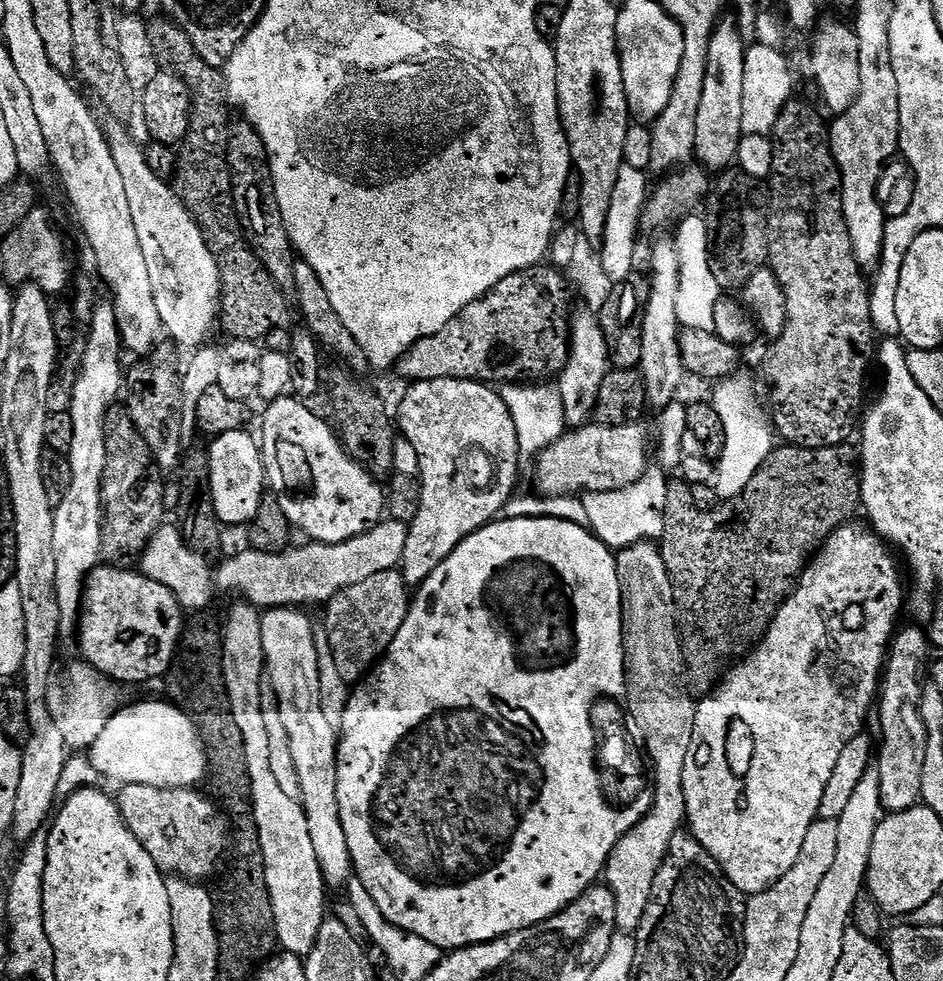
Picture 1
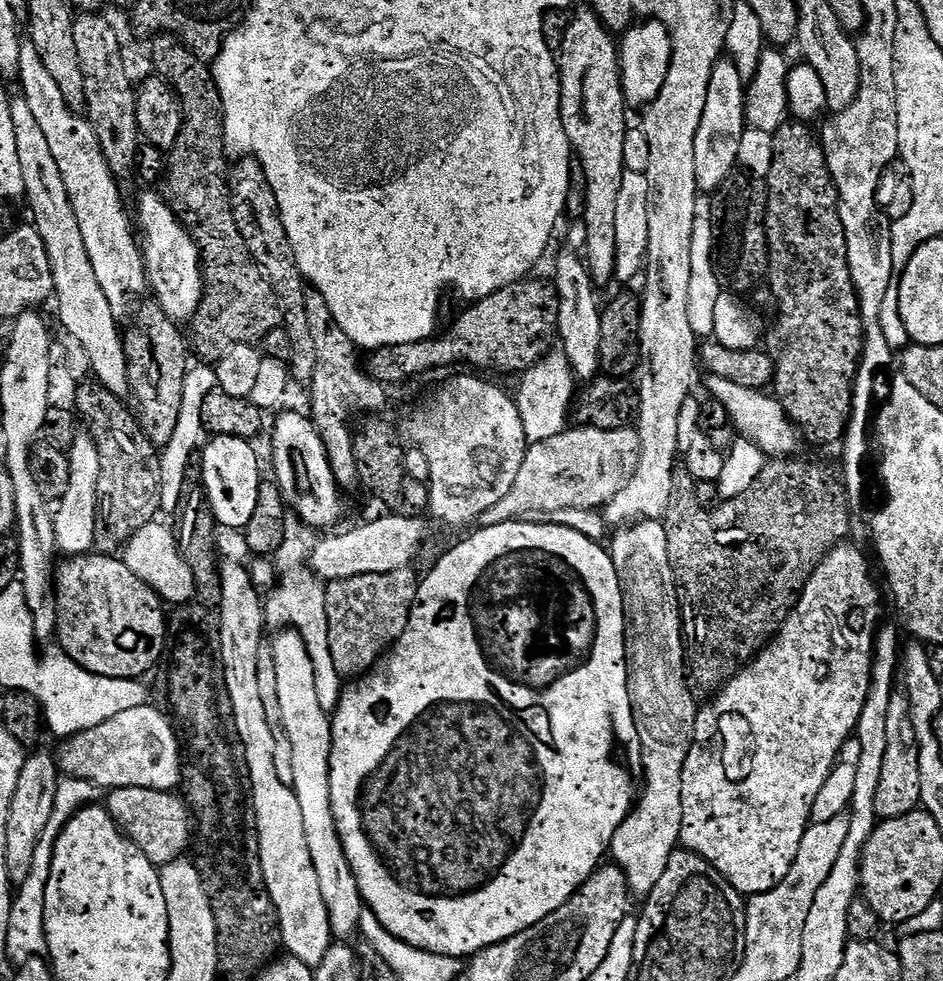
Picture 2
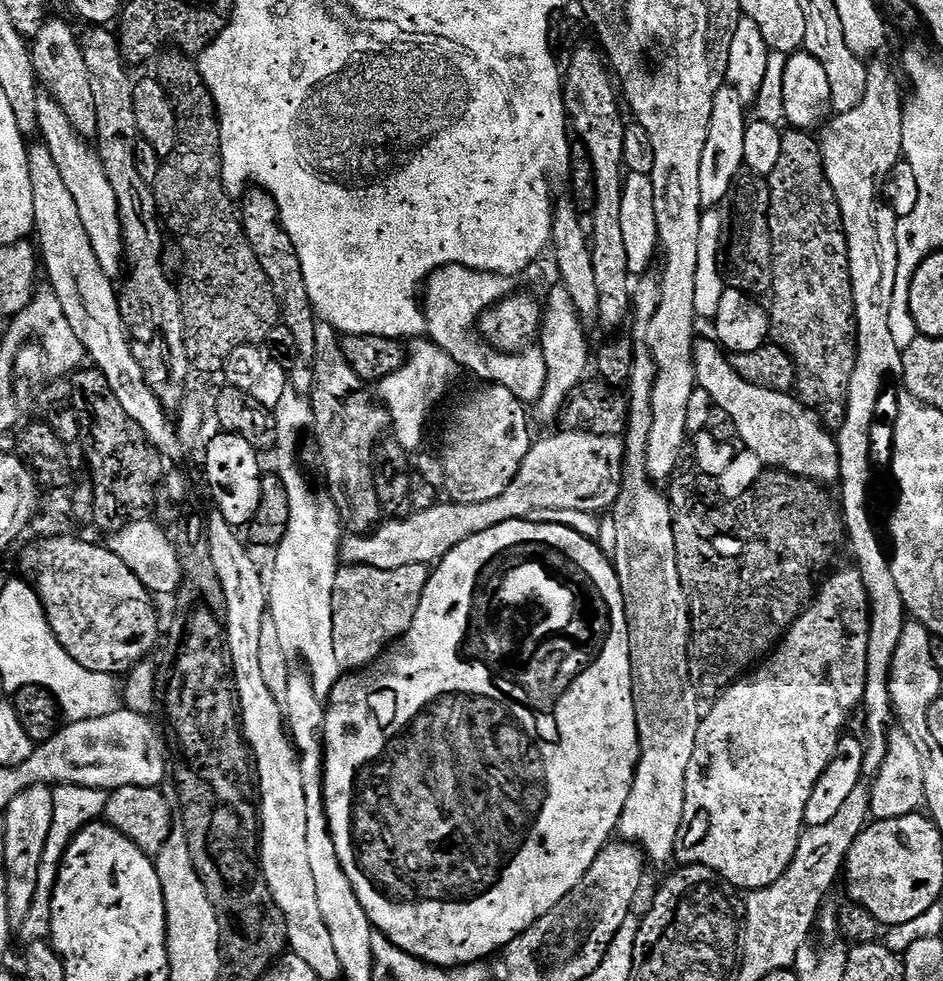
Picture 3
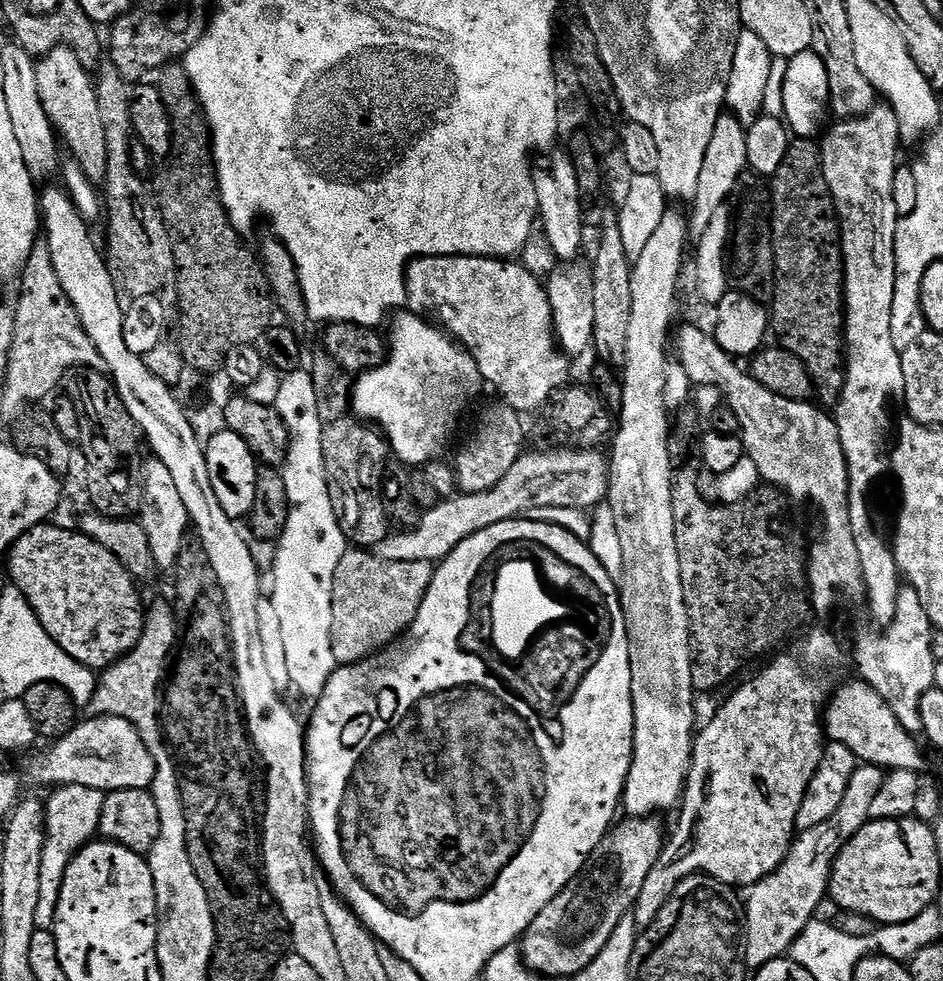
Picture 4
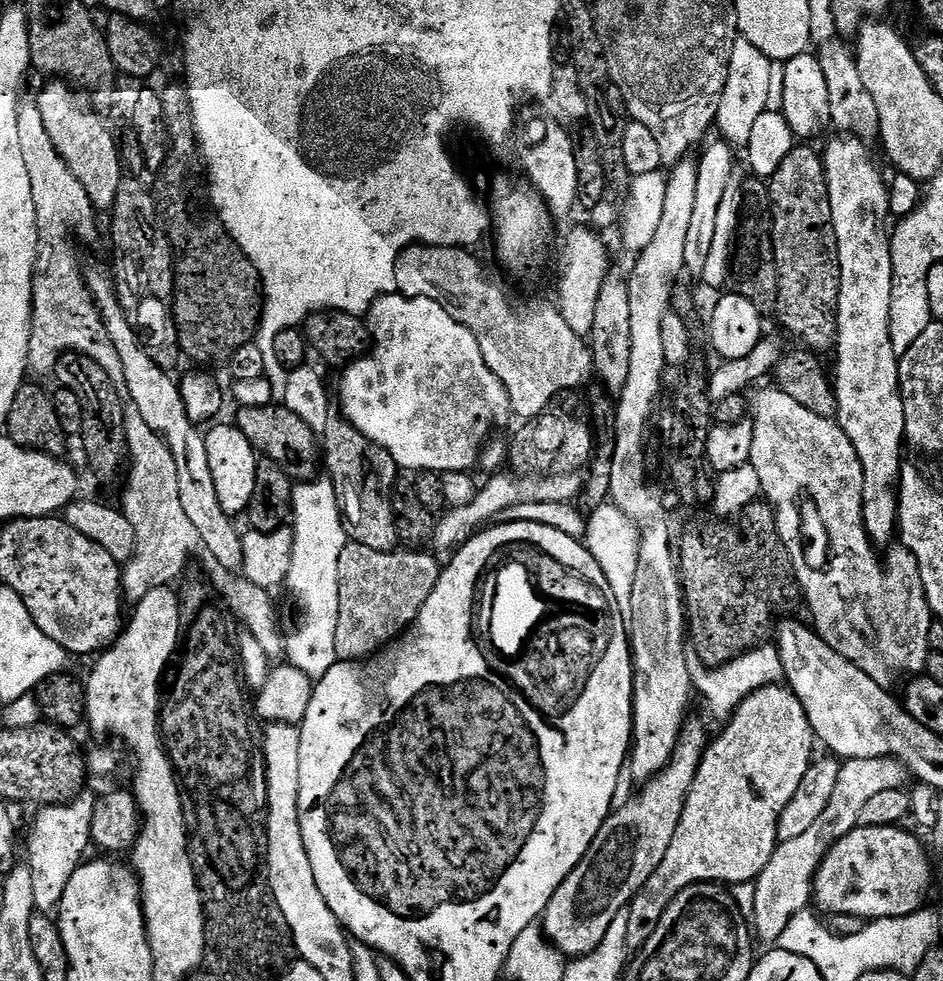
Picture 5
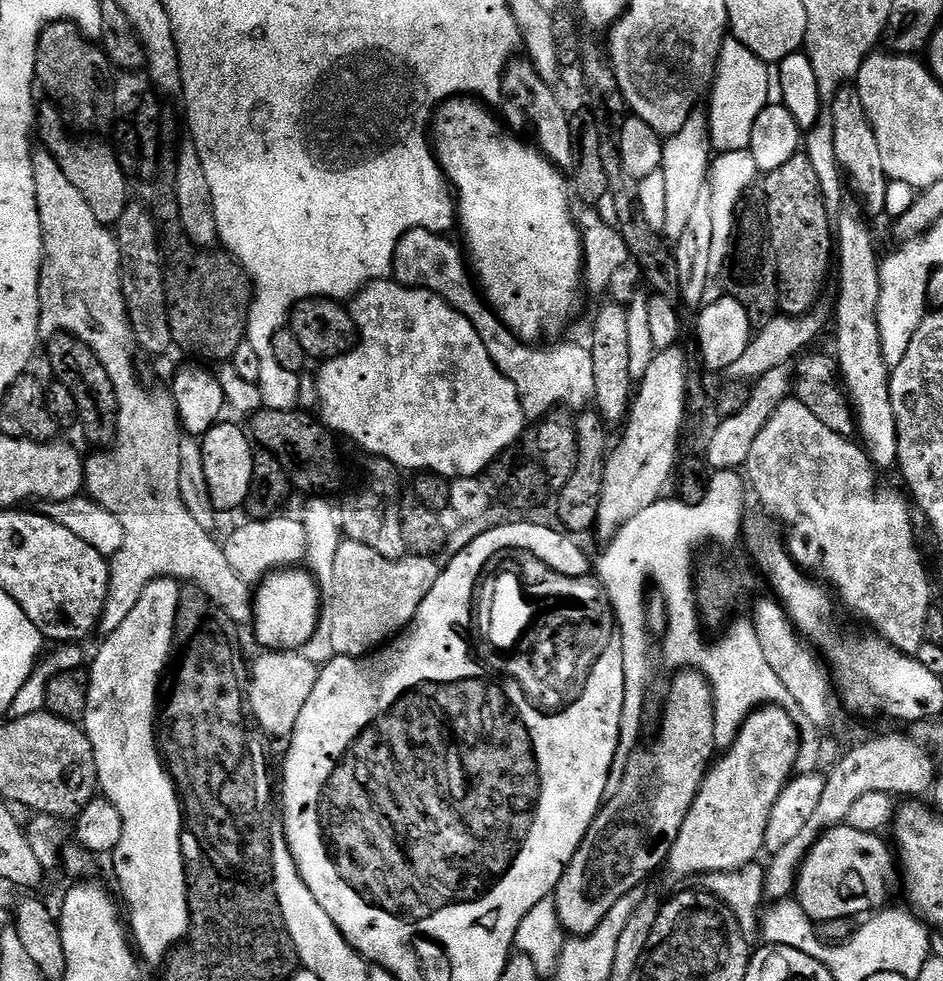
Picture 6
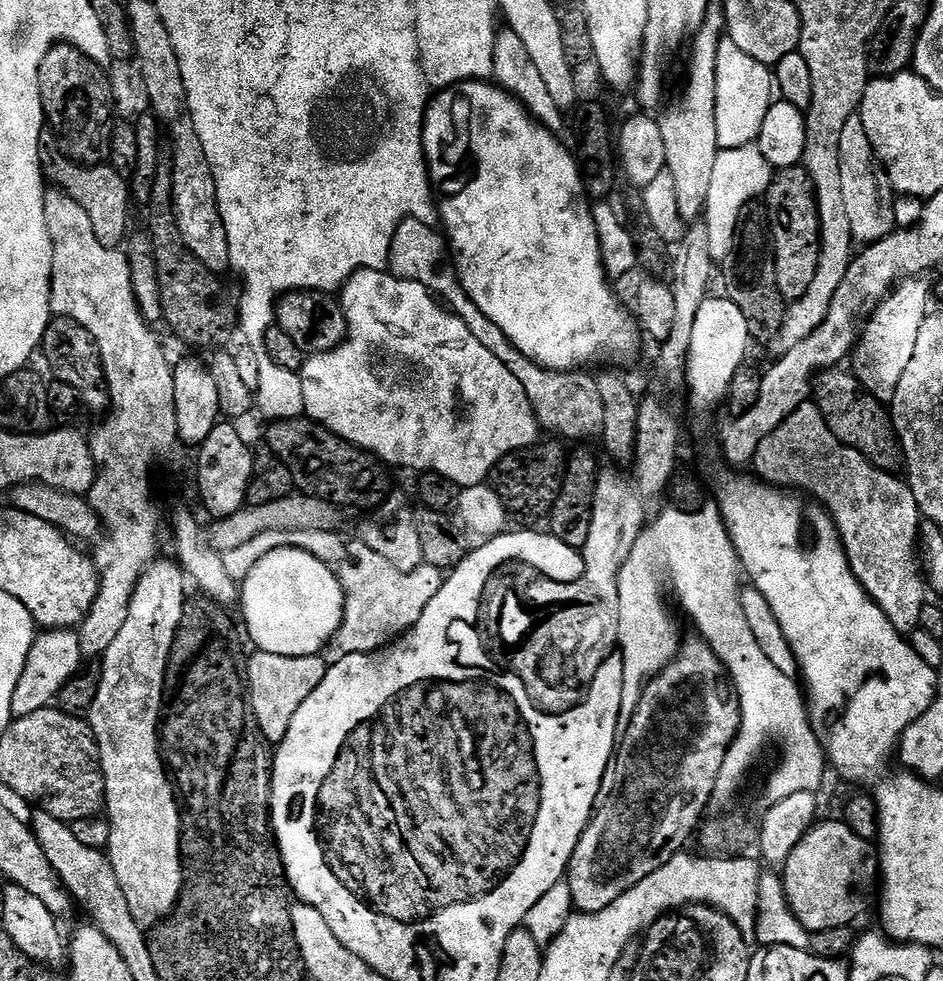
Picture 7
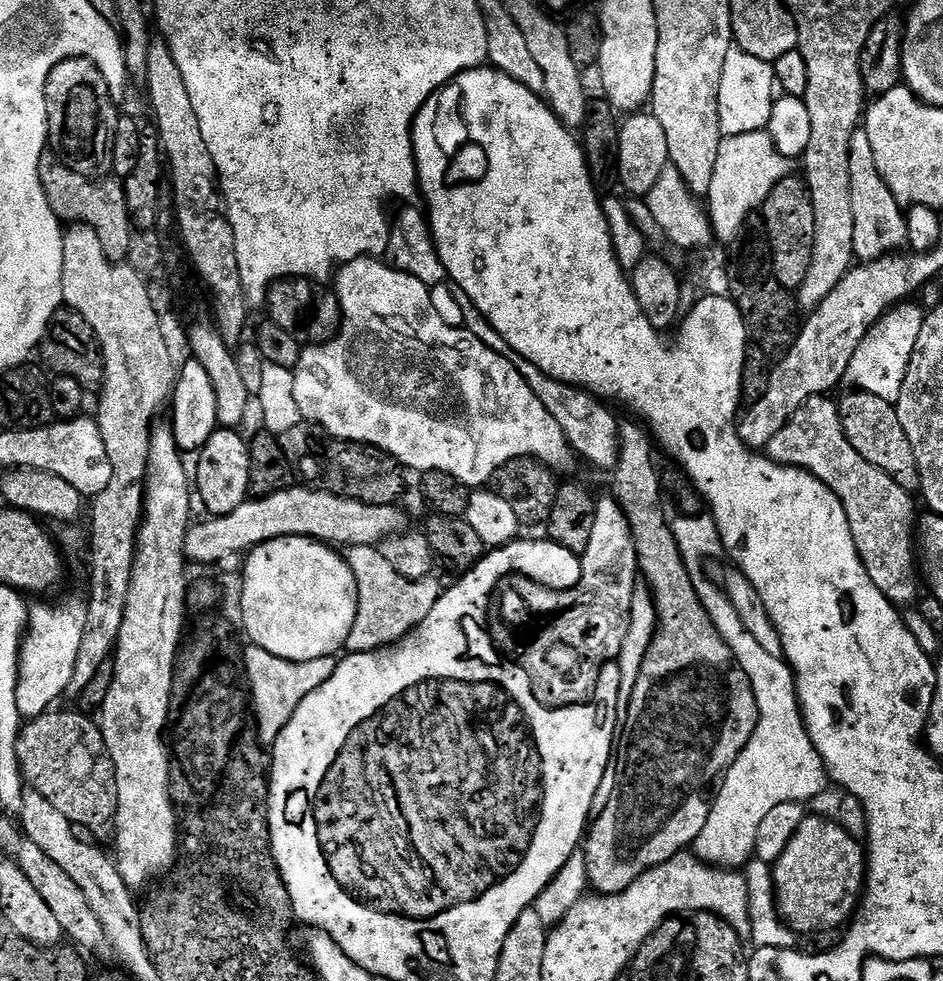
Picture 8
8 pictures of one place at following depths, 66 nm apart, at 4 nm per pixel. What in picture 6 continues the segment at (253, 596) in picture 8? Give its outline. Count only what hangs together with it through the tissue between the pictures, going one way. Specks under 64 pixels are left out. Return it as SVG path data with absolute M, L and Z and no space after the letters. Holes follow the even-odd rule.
M279 570L264 577L254 592L256 640L264 650L300 650L317 630L320 592L307 571Z

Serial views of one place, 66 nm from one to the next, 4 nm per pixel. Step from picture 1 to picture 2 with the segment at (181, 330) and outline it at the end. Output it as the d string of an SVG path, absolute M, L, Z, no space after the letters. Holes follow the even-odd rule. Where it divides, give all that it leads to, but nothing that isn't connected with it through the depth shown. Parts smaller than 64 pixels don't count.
M148 190L140 200L138 228L142 233L142 251L144 266L148 269L148 282L151 291L154 294L156 292L160 298L161 311L175 322L191 321L204 297L202 257L192 233L180 223L172 205L156 190Z

